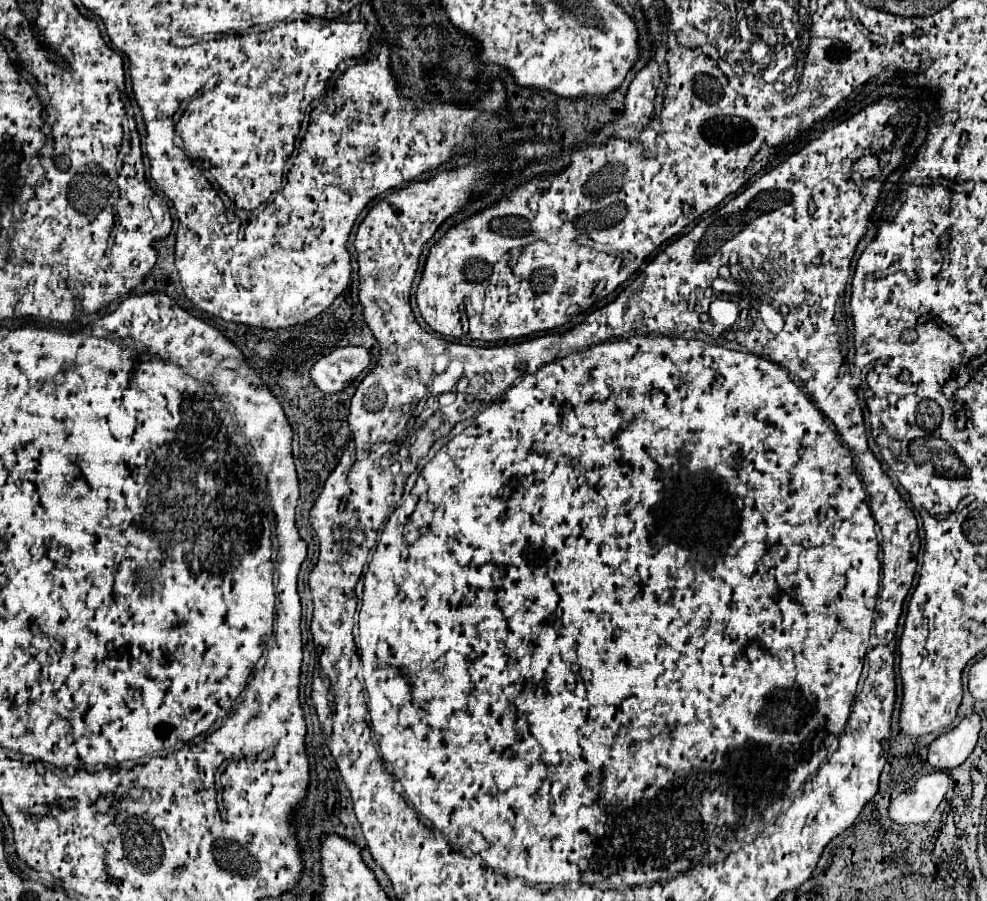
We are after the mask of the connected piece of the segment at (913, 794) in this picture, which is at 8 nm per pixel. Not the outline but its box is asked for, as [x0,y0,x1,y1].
[890,771,950,825]

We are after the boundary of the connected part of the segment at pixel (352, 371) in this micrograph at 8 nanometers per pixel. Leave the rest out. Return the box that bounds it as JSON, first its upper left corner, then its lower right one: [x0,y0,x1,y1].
[312,347,370,393]

